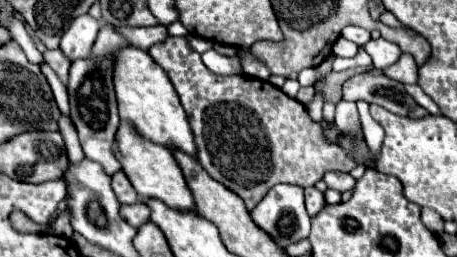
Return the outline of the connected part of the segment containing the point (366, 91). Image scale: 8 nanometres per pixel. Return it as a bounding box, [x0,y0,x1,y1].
[342,74,416,116]

